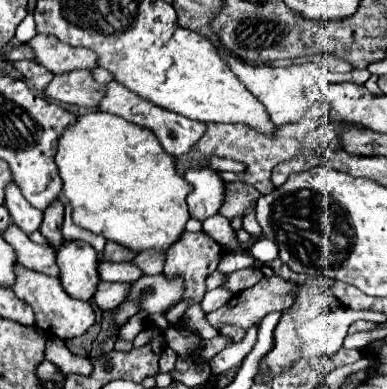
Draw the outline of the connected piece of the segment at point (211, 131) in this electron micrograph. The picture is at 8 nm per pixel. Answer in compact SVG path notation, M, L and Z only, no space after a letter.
M207 122L205 124L205 134L195 142L195 146L191 148L191 152L183 154L183 156L173 156L175 160L175 168L177 174L185 174L187 170L201 170L207 168L207 160L217 156L217 158L231 158L237 162L243 162L247 166L245 172L217 172L223 180L231 180L231 182L245 182L251 184L253 188L257 188L261 194L265 192L273 192L273 184L269 182L271 170L275 164L289 160L291 156L295 156L299 152L301 146L301 138L309 132L309 126L305 122L297 122L297 124L285 124L285 126L277 126L273 136L265 136L263 132L247 126L247 124L215 124L215 122Z

